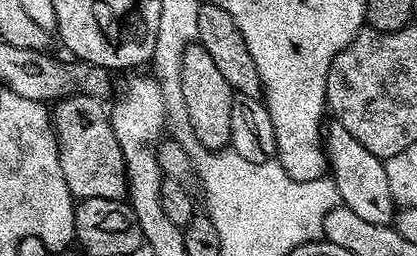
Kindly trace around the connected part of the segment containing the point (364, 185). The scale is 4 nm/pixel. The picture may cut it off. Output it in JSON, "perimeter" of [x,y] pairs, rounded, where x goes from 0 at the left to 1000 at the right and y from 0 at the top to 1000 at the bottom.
{"perimeter":[[[796,480],[782,504],[782,613],[791,633],[791,688],[806,711],[820,797],[878,871],[938,883],[945,863],[945,789],[935,715],[926,715],[921,629],[887,605],[830,496]]]}

